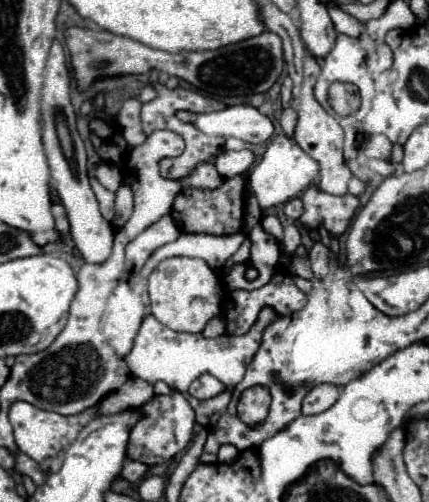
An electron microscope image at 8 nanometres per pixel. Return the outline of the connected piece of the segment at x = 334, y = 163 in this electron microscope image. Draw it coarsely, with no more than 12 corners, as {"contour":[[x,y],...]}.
{"contour":[[304,59],[294,141],[320,165],[318,187],[346,195],[352,171],[342,155],[344,131],[312,95],[320,75]]}

